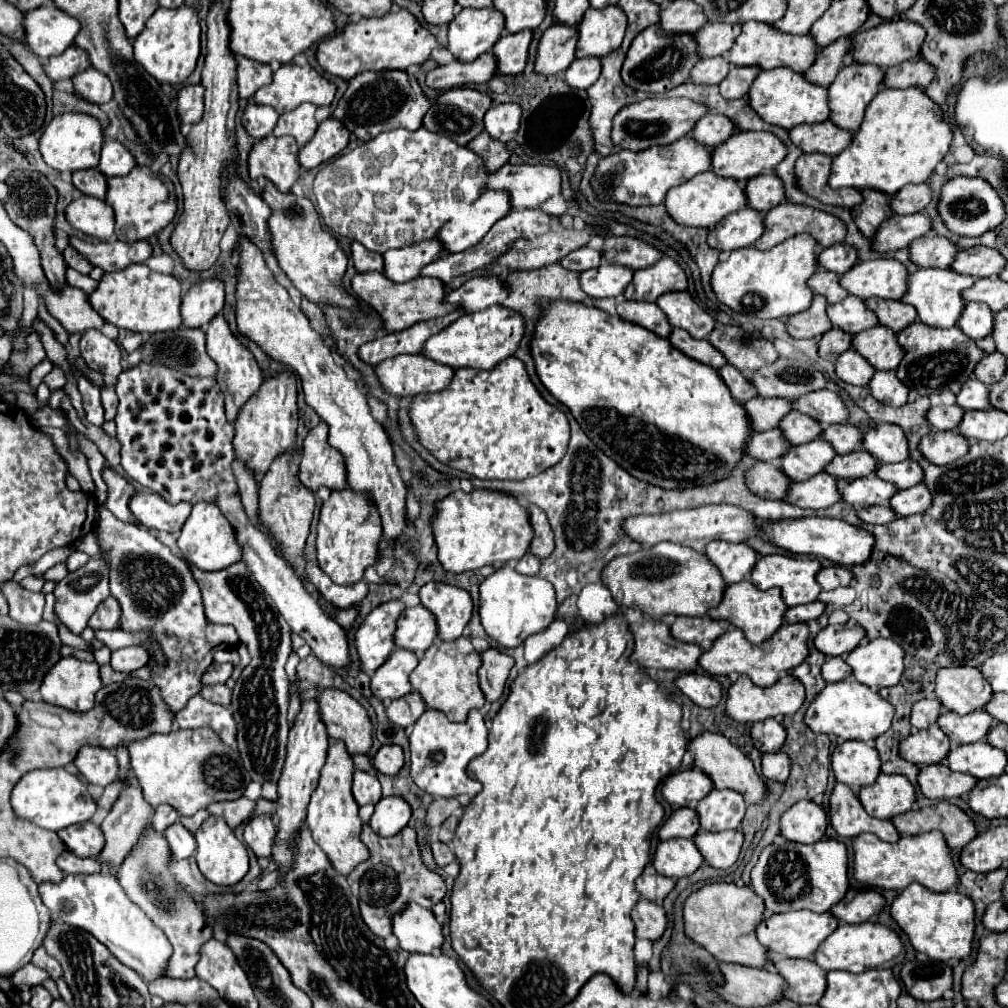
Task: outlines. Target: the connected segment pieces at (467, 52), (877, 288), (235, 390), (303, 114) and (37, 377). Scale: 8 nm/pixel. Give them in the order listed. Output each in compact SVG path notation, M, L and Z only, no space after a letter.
M462 9L448 25L448 43L446 49L458 61L474 61L480 55L488 53L504 31L504 17L494 9Z
M896 259L856 263L840 277L840 285L860 299L900 299L906 293L906 267Z
M222 315L214 317L208 331L206 331L206 347L208 347L208 355L214 359L214 363L218 365L218 373L216 373L216 383L220 385L222 393L226 395L226 415L230 419L230 423L236 421L242 405L256 395L256 391L262 385L262 371L256 365L256 359L252 357L252 353L240 345L240 341L230 333L230 327L226 323L226 319Z
M302 103L294 111L282 113L274 127L274 135L276 137L292 135L300 147L306 145L318 127L318 123L314 119L314 111L316 111L316 107L312 103Z
M46 357L30 373L30 386L36 391L43 378L52 370L53 365Z

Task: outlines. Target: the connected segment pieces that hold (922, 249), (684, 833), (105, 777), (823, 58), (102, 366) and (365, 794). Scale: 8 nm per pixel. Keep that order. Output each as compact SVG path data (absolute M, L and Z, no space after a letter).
M934 233L916 239L910 247L910 261L918 267L950 267L956 255L956 245L946 237L938 237Z
M682 807L682 809L676 809L666 819L666 823L658 831L658 837L660 837L660 841L668 841L668 839L674 839L674 837L692 839L698 829L700 829L698 813L692 807Z
M80 747L74 765L84 775L84 779L94 785L106 787L118 777L118 761L114 753L106 751L104 747Z
M842 37L838 41L834 41L832 45L824 47L818 55L816 55L816 61L814 65L804 73L806 81L814 83L814 85L822 85L822 87L828 87L836 73L840 71L842 67L842 57L848 53L848 47L850 47L850 39Z
M90 329L82 335L80 355L90 369L100 371L106 377L118 377L122 373L120 349L116 341L108 339L98 329Z
M354 771L354 775L352 775L352 795L354 795L358 805L378 803L382 799L380 781L376 779L376 775L370 775L366 771Z

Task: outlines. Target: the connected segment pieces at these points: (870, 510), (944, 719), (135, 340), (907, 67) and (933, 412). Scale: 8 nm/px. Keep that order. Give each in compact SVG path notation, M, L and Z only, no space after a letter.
M872 505L872 507L862 507L856 511L856 515L864 521L864 523L872 523L872 525L886 525L892 519L896 519L894 511L890 507L880 507L880 505Z
M984 709L972 711L968 715L954 715L954 711L946 711L936 723L952 743L976 743L986 739L992 717Z
M122 329L120 335L118 335L118 343L124 347L126 353L132 353L132 351L136 351L138 347L142 347L142 335L140 335L140 333L134 333L134 331Z
M914 59L900 63L898 67L890 67L884 71L884 87L926 87L934 79L934 67L930 67L924 59Z
M950 405L950 407L930 407L930 411L926 413L926 419L928 423L932 425L934 431L954 431L962 419L964 411L956 405Z

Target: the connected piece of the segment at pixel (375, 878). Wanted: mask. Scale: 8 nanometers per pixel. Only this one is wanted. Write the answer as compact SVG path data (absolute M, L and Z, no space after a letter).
M370 825L362 827L362 843L370 849L370 859L360 863L346 879L350 883L352 893L360 901L362 919L370 927L370 931L378 937L386 937L392 933L392 917L404 909L408 903L418 903L426 909L442 901L446 893L446 885L440 875L428 871L420 859L420 849L416 843L416 831L412 827L402 829L394 837L382 837L372 831Z

